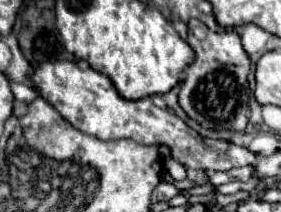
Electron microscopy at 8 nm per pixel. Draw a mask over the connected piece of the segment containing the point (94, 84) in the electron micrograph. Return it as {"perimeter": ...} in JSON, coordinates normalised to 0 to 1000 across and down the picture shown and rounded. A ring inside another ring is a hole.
{"perimeter":[[[203,283],[153,292],[110,340],[110,377],[139,415],[146,453],[196,500],[196,519],[246,566],[274,613],[338,642],[352,660],[423,660],[466,651],[495,679],[552,679],[601,689],[616,745],[644,764],[658,792],[701,792],[730,811],[758,802],[822,802],[851,783],[893,783],[915,764],[915,736],[865,698],[801,660],[715,651],[687,604],[673,604],[623,528],[594,509],[559,509],[537,462],[502,472],[445,472],[423,453],[409,396],[359,340],[310,321],[295,330],[281,302]]]}

